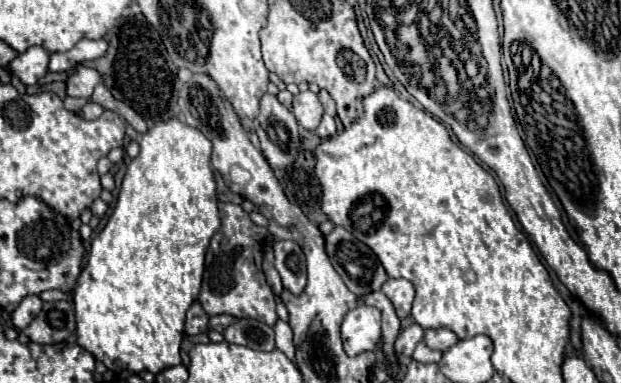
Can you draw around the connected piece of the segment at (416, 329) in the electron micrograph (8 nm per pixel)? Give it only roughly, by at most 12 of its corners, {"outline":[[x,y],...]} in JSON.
{"outline":[[417,323],[401,329],[395,351],[411,357],[423,341],[423,329]]}

